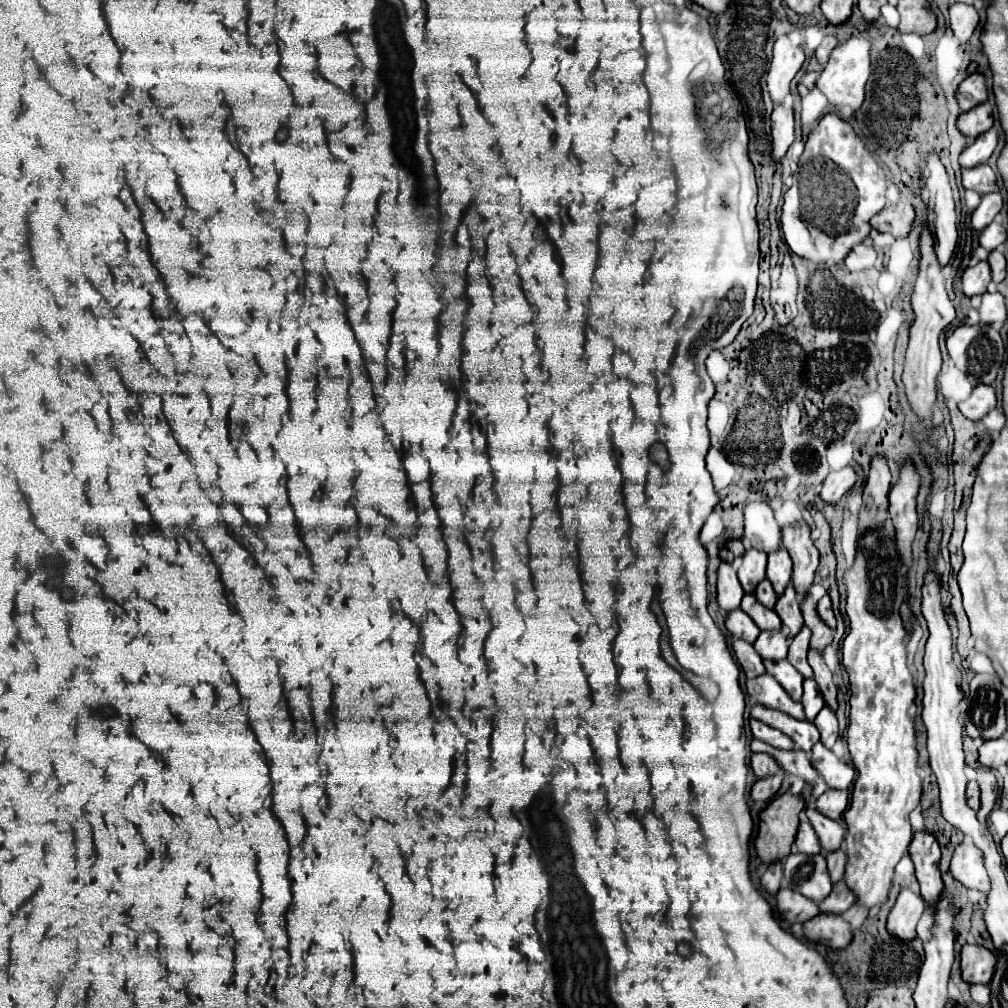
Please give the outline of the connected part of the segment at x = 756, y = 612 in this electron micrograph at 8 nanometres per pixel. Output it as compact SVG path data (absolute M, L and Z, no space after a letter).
M747 593L743 597L740 607L755 621L755 625L759 629L781 629L781 619L775 613L775 609L769 609L765 605L761 605L751 593Z

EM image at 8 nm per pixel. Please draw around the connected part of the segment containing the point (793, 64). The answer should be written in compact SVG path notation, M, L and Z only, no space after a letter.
M781 35L773 45L773 61L767 75L767 87L771 93L771 99L775 103L781 103L787 93L789 85L795 77L795 73L801 69L805 61L803 47L793 45L793 41L787 35Z

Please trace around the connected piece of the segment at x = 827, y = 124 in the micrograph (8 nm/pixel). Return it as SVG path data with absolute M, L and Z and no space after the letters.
M827 113L819 119L817 127L809 133L805 143L805 151L799 159L799 179L783 197L783 215L781 215L781 229L785 243L789 249L813 263L841 263L847 253L859 245L871 231L871 217L877 215L885 205L885 191L887 191L887 173L885 169L873 159L871 151L857 135L857 131L839 115Z

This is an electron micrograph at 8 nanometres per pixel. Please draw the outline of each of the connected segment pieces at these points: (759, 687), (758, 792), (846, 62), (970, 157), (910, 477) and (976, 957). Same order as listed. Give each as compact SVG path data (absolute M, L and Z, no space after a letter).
M769 673L749 679L747 693L753 699L757 699L757 703L761 703L761 705L771 705L773 709L783 709L783 713L791 713L791 717L795 717L799 721L805 719L803 705L799 701L791 699L791 695Z
M779 775L757 779L753 789L751 789L751 797L753 797L753 801L769 801L769 799L775 797L779 787L781 787L781 777Z
M851 37L849 41L837 45L829 57L827 67L817 79L817 89L825 93L833 107L851 107L853 111L861 107L865 99L865 83L871 75L871 41L863 37Z
M989 129L985 131L983 135L979 135L975 139L973 145L969 145L961 157L959 157L959 163L961 167L975 167L975 165L981 165L981 163L987 163L989 157L993 155L995 147L997 147L997 141L999 141L999 135L995 129Z
M907 457L903 459L897 481L889 493L889 515L897 531L897 545L903 561L911 563L911 541L917 531L917 493L921 487L921 477Z
M965 945L961 951L963 979L971 985L991 983L993 973L995 973L995 965L997 965L997 957L981 945Z

